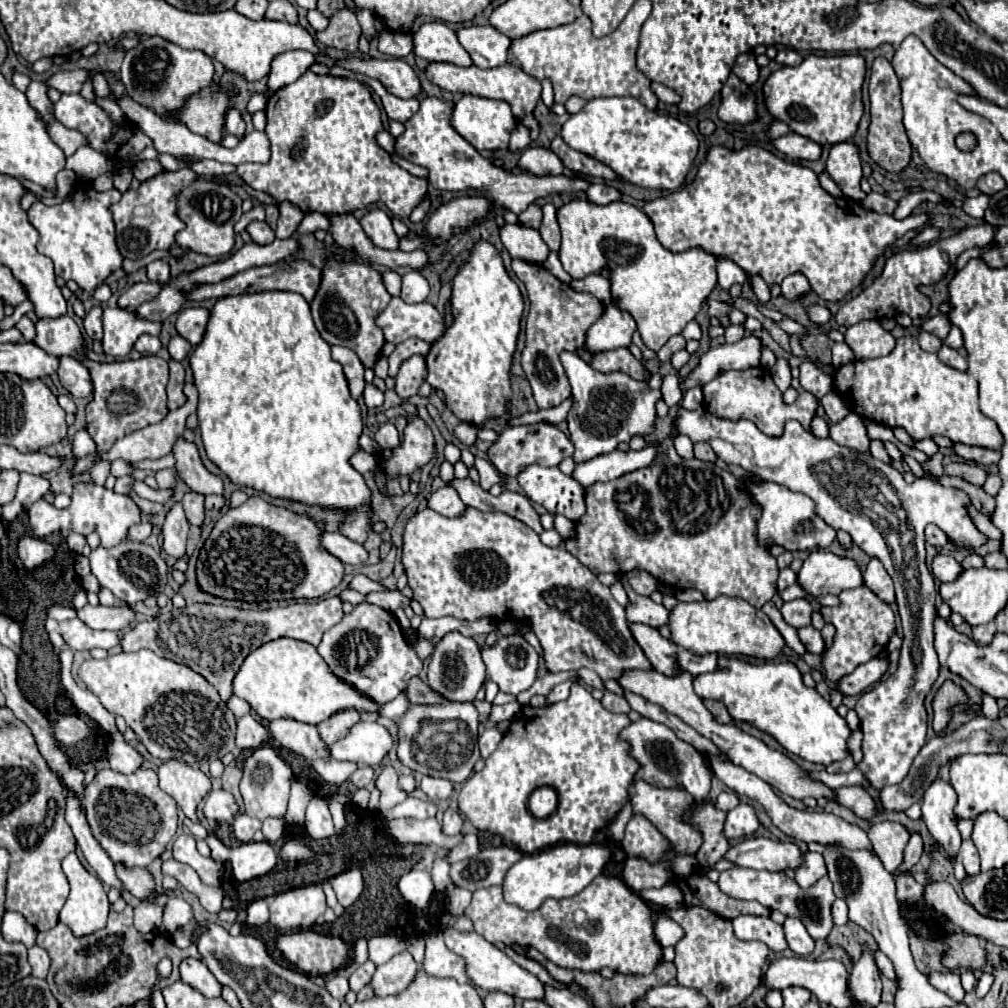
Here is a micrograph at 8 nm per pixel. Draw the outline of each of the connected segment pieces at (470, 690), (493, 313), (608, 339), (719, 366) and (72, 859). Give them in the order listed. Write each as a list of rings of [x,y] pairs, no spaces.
[[[460,632],[446,634],[434,648],[428,664],[428,686],[448,702],[472,702],[486,680],[486,666],[480,658],[480,646]]]
[[[478,242],[464,266],[452,280],[454,324],[436,340],[426,356],[428,378],[434,390],[442,390],[446,406],[456,418],[468,424],[484,424],[506,412],[512,398],[510,368],[518,342],[524,300],[516,282],[508,276],[496,248]]]
[[[606,306],[602,316],[586,332],[586,350],[590,354],[614,350],[620,346],[630,346],[632,334],[636,330],[634,318],[618,310],[616,306]]]
[[[746,336],[736,344],[722,344],[710,348],[700,356],[696,368],[680,382],[680,390],[686,392],[694,386],[704,386],[726,370],[746,370],[760,364],[760,340]]]
[[[77,846],[75,852],[77,856],[72,852],[62,860],[62,872],[68,878],[70,894],[68,894],[68,900],[66,900],[66,904],[62,908],[62,912],[60,912],[60,922],[66,924],[74,932],[74,936],[88,936],[88,934],[94,934],[94,932],[98,932],[98,930],[102,930],[106,926],[108,898],[106,898],[106,892],[104,892],[104,886],[102,886],[100,878],[96,874],[90,874],[93,870],[86,862],[79,846]]]

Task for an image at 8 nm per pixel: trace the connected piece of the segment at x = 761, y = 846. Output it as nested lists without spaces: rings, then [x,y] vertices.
[[[746,838],[730,846],[724,860],[730,860],[736,866],[782,872],[786,866],[796,868],[802,860],[802,850],[796,844],[780,842],[772,838]]]

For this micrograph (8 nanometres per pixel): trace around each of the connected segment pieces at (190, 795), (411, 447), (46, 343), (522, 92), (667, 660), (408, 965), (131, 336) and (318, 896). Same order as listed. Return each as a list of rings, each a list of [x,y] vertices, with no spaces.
[[[168,760],[158,768],[160,776],[160,788],[168,792],[182,812],[190,818],[196,816],[196,806],[202,802],[202,798],[210,792],[210,778],[186,762],[180,760]]]
[[[414,418],[406,424],[402,444],[392,450],[392,458],[384,460],[388,478],[394,476],[410,476],[414,470],[426,466],[434,452],[434,434],[428,424],[420,418]]]
[[[70,316],[40,318],[36,322],[34,342],[54,356],[72,356],[80,360],[86,354],[80,330]]]
[[[432,62],[426,70],[426,76],[430,82],[440,86],[442,90],[448,90],[452,94],[474,94],[474,96],[484,96],[484,98],[494,98],[494,100],[504,100],[512,106],[512,114],[516,120],[522,120],[524,116],[532,114],[538,100],[540,100],[540,82],[532,76],[528,76],[520,66],[508,62],[498,68],[482,70],[478,66],[462,68],[454,64],[444,64],[444,62]]]
[[[630,624],[630,630],[636,638],[636,642],[642,646],[644,654],[652,662],[656,672],[662,672],[664,676],[678,676],[682,674],[678,666],[678,646],[670,640],[662,638],[656,628],[644,626],[644,624]]]
[[[400,952],[392,956],[386,964],[378,966],[376,974],[372,976],[372,986],[376,996],[390,996],[404,992],[418,972],[418,964],[414,962],[410,952]]]
[[[106,308],[102,314],[102,322],[104,322],[104,340],[102,340],[104,352],[116,358],[124,358],[132,350],[138,336],[160,334],[160,322],[138,320],[132,312],[122,308]]]
[[[310,884],[276,894],[270,900],[270,924],[280,930],[310,928],[326,910],[320,884]]]

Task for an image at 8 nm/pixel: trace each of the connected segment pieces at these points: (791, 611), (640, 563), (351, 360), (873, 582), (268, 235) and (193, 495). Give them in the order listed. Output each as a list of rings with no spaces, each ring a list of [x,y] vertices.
[[[798,598],[798,600],[790,600],[784,602],[782,606],[782,616],[784,620],[794,626],[794,628],[802,628],[802,626],[810,626],[810,616],[812,616],[812,606],[806,598]]]
[[[698,458],[690,460],[690,472],[694,476],[694,496],[690,496],[690,506],[684,508],[684,518],[682,518],[682,510],[680,508],[672,508],[670,510],[670,500],[664,496],[664,490],[658,482],[658,476],[662,476],[666,472],[666,466],[656,466],[656,464],[650,464],[648,468],[642,468],[642,470],[636,470],[636,472],[630,472],[630,474],[624,474],[622,478],[618,480],[610,480],[610,482],[598,482],[594,486],[590,486],[586,490],[586,514],[576,522],[576,538],[574,540],[564,540],[564,548],[574,554],[584,566],[588,566],[592,572],[612,572],[612,574],[618,574],[618,572],[628,572],[628,570],[646,570],[650,572],[654,578],[660,580],[662,586],[670,586],[672,590],[680,590],[680,588],[698,588],[706,600],[714,600],[716,596],[724,594],[724,596],[736,596],[736,598],[742,598],[742,600],[748,600],[748,604],[756,606],[756,608],[762,608],[768,600],[772,600],[772,596],[778,592],[776,590],[776,580],[778,580],[778,566],[776,566],[776,558],[770,554],[770,546],[764,546],[764,544],[758,544],[758,536],[756,536],[756,522],[758,522],[758,516],[762,514],[758,504],[754,504],[754,500],[750,500],[750,494],[742,490],[740,486],[740,480],[736,476],[732,476],[728,470],[722,470],[718,468],[716,464],[710,464],[710,462],[702,462]]]
[[[332,346],[332,358],[342,364],[352,398],[360,398],[364,390],[364,366],[360,358],[350,348],[344,346]]]
[[[872,558],[868,568],[864,570],[864,582],[866,586],[886,604],[892,604],[896,600],[894,596],[894,584],[892,584],[892,578],[888,576],[888,572],[884,570],[882,562]]]
[[[252,222],[248,228],[246,228],[248,232],[250,232],[250,236],[254,238],[254,242],[256,244],[270,244],[270,242],[274,242],[274,232],[270,230],[270,226],[266,224],[266,222]]]
[[[186,492],[182,498],[184,504],[184,512],[190,524],[200,526],[204,520],[204,496],[198,492]]]

